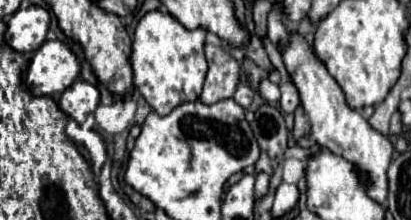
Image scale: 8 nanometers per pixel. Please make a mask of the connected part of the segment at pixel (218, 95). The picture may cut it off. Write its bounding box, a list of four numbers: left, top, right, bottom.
[201,41,241,105]

